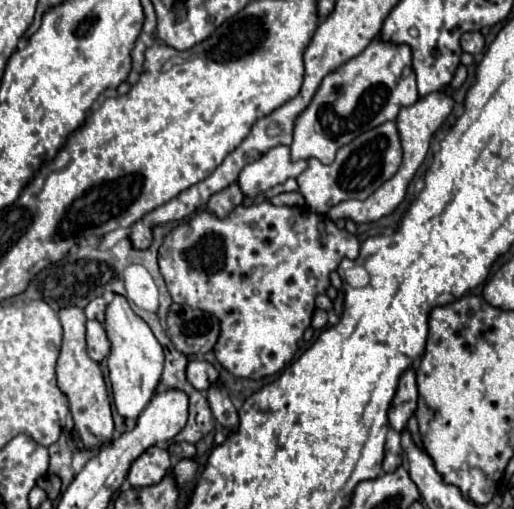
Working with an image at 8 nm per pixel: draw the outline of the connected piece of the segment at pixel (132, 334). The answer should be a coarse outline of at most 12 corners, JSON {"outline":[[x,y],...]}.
{"outline":[[124,296],[106,308],[118,414],[152,400],[164,354]]}

